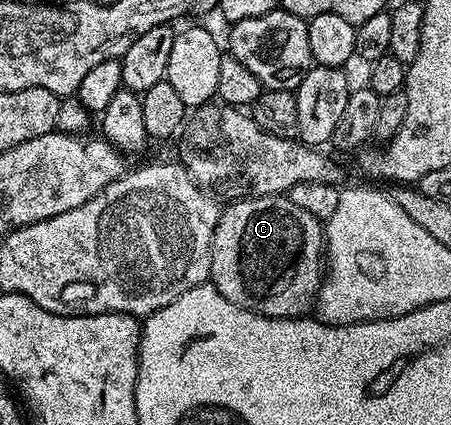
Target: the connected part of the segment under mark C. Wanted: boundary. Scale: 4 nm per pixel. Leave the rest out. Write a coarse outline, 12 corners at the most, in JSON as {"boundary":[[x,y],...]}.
{"boundary":[[286,195],[236,199],[210,281],[263,317],[303,317],[324,225]]}

